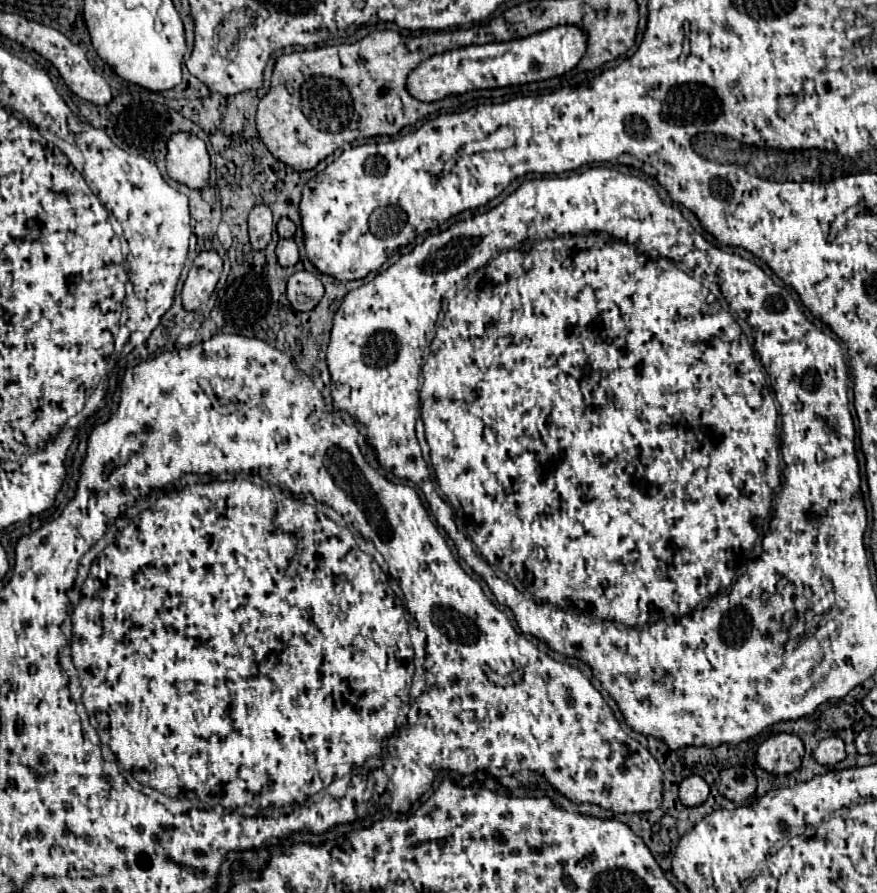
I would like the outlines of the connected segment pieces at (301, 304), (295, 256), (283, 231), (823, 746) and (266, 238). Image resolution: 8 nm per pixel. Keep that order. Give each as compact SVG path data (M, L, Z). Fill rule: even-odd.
M297 271L287 281L287 299L297 311L311 311L321 301L323 293L321 279L309 271Z
M279 239L277 243L277 259L281 267L293 267L299 261L299 251L293 239Z
M283 217L277 223L277 233L279 233L279 237L293 237L295 235L295 223L289 217Z
M827 737L819 743L819 747L815 749L813 757L817 759L817 763L821 765L835 765L839 761L845 759L845 743L839 737Z
M255 205L249 213L249 237L255 249L267 247L273 233L273 213L269 205Z

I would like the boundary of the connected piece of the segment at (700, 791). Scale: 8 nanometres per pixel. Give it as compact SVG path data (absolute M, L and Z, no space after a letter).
M691 775L691 777L681 781L679 799L683 805L695 807L695 805L705 803L707 797L709 797L709 785L699 775Z

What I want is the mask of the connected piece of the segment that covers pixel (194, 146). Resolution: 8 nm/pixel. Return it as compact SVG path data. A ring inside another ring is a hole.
M175 133L167 141L167 173L177 183L203 189L209 179L209 153L205 141L193 133Z

